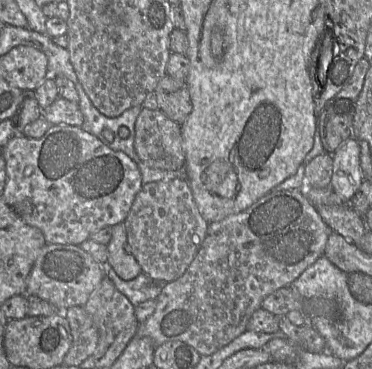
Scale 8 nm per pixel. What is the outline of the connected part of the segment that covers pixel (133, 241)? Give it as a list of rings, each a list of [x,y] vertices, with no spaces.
[[[174,178],[142,185],[123,221],[129,251],[142,271],[157,282],[179,279],[199,251],[208,222],[201,216],[187,179]]]

